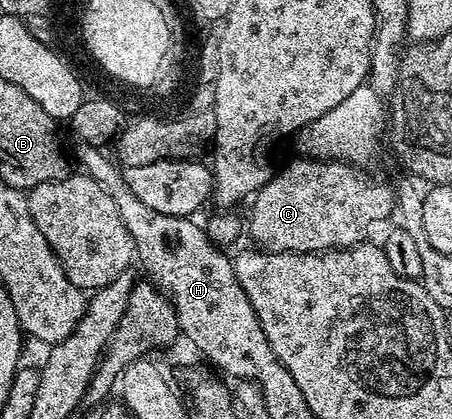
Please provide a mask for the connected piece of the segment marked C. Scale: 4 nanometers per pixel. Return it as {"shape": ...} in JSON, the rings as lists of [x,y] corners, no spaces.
{"shape":[[[295,157],[288,167],[274,172],[271,180],[256,191],[251,203],[251,216],[246,216],[245,231],[256,248],[264,251],[293,251],[296,253],[318,253],[342,251],[344,247],[355,247],[368,238],[367,230],[374,223],[387,219],[397,207],[397,195],[387,183],[366,175],[366,170],[356,169],[350,163],[336,163],[322,159]]]}

